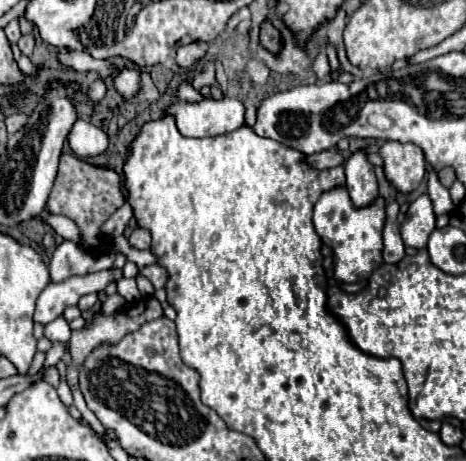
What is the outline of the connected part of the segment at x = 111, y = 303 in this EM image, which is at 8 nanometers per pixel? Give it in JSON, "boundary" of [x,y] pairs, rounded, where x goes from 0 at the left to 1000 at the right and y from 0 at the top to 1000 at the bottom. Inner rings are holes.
{"boundary":[[[247,636],[247,640],[234,640],[230,649],[225,649],[225,657],[221,657],[221,666],[217,666],[217,679],[234,679],[234,683],[242,683],[255,666],[264,666],[273,653],[268,653],[268,644],[264,640],[255,640],[255,636]]]}

